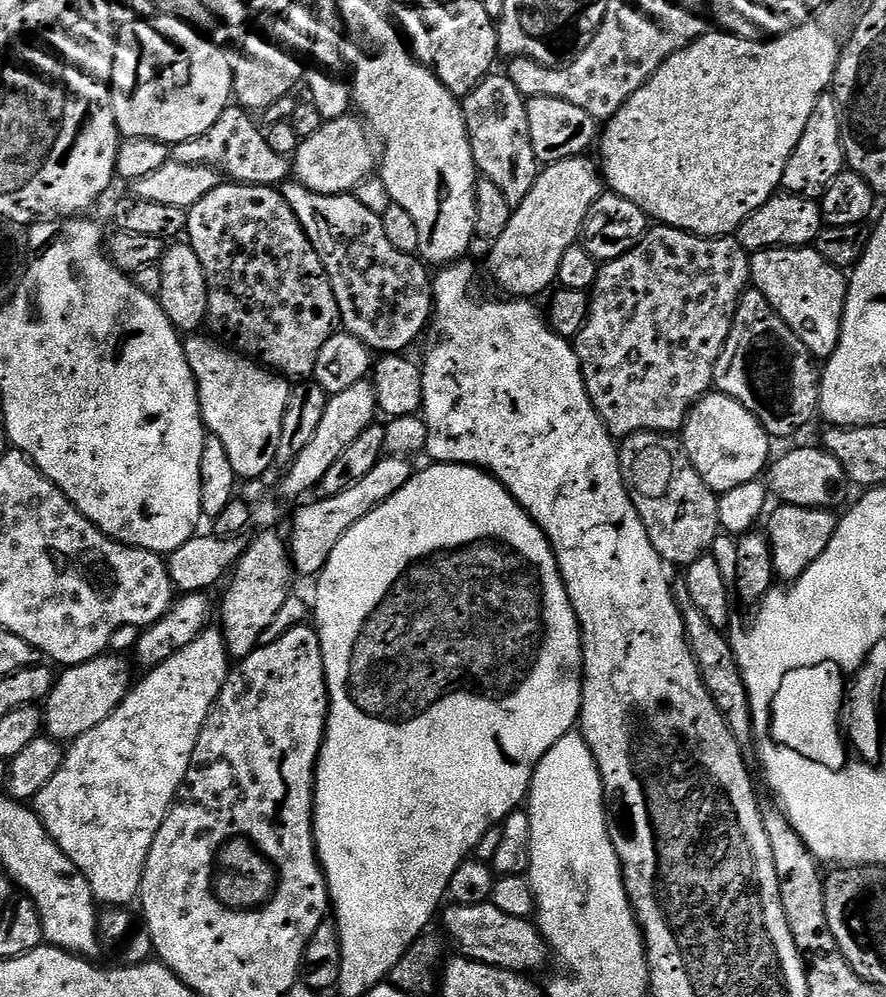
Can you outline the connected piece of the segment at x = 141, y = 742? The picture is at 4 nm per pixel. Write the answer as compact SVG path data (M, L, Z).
M209 626L205 632L198 634L198 638L194 638L194 642L190 642L190 646L182 646L182 650L178 650L170 658L166 658L166 662L162 662L158 667L151 669L145 675L148 676L145 680L137 679L134 687L129 691L128 697L108 717L102 722L98 722L98 726L94 726L94 730L86 730L86 734L82 734L76 740L71 741L67 745L64 761L58 774L54 774L54 778L50 778L50 782L46 782L46 786L42 786L42 790L37 794L34 810L38 814L42 826L46 826L50 838L54 838L54 842L58 842L58 846L66 854L66 858L70 858L70 862L74 862L74 866L78 866L78 870L82 870L86 882L90 882L92 895L101 905L128 906L139 897L140 883L142 882L148 851L150 846L154 846L154 838L158 834L162 822L166 822L168 811L176 803L176 796L184 784L189 766L192 765L194 746L198 746L198 734L202 734L202 726L226 682L229 671L230 657L226 650L224 634L219 627Z

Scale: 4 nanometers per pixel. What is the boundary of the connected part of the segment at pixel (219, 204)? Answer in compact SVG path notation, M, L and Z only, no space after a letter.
M222 182L202 202L187 209L187 214L186 242L198 254L206 274L207 331L241 356L285 378L300 382L311 377L316 371L318 353L337 331L340 311L330 278L283 195L275 187Z

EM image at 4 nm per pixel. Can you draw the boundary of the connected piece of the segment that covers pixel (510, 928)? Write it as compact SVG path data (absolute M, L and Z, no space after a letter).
M491 902L478 906L448 906L443 909L442 920L443 916L445 930L467 959L521 974L532 974L535 968L547 962L548 956L550 960L549 946L531 919L511 917Z

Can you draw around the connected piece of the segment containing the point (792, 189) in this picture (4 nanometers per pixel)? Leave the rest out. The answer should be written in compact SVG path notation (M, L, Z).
M827 91L818 98L818 106L814 106L814 114L810 114L810 122L806 122L806 130L802 130L802 138L798 138L798 146L794 146L794 154L790 154L790 162L786 162L783 191L819 201L826 194L830 182L834 182L845 168L840 111L831 91Z

